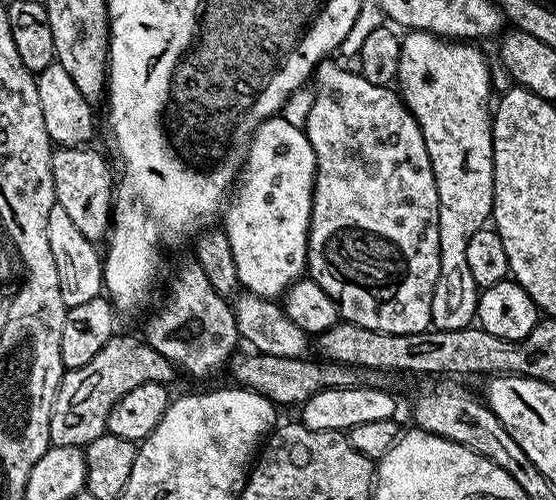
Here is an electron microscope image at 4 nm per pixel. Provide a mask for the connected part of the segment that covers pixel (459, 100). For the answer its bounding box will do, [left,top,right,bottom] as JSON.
[396,30,494,329]

